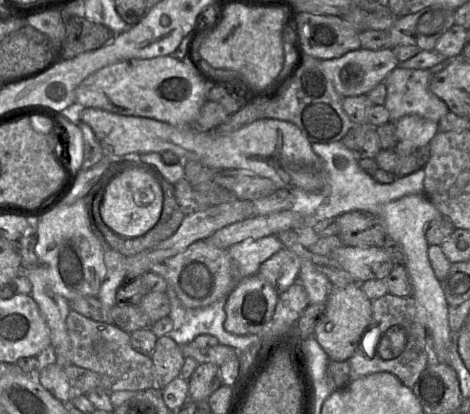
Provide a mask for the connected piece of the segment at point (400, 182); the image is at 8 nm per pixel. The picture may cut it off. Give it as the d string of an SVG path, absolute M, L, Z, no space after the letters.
M341 141L332 143L311 143L312 150L322 160L326 173L327 185L321 192L307 192L302 189L287 189L292 194L291 210L303 217L303 227L294 229L300 244L310 248L315 244L319 236L313 227L321 220L336 219L340 215L361 211L373 215L379 215L381 208L392 201L414 194L422 194L424 189L425 171L420 169L404 177L397 177L390 184L378 183L372 176L364 172L359 162L359 151L348 149Z

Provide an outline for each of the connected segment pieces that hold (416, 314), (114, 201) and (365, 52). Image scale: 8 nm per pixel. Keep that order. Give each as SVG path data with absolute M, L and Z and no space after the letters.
M387 293L373 300L371 325L361 337L354 355L344 361L329 360L326 369L329 387L335 391L358 377L388 372L412 388L427 366L426 336L424 316L413 296L398 297Z
M137 166L106 184L100 205L100 215L104 223L120 236L126 238L142 236L160 219L163 207L162 189L150 170L150 168Z
M359 48L339 58L321 60L321 68L335 90L345 98L367 95L378 84L384 82L399 63L392 48Z

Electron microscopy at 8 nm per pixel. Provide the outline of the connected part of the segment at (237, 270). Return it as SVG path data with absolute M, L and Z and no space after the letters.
M276 235L246 239L228 248L232 259L232 277L256 275L263 262L284 248Z

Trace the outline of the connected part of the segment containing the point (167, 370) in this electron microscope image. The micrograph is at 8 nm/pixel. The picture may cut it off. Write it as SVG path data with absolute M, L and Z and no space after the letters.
M166 335L158 338L150 358L154 367L154 387L163 389L179 376L186 357L181 347Z

